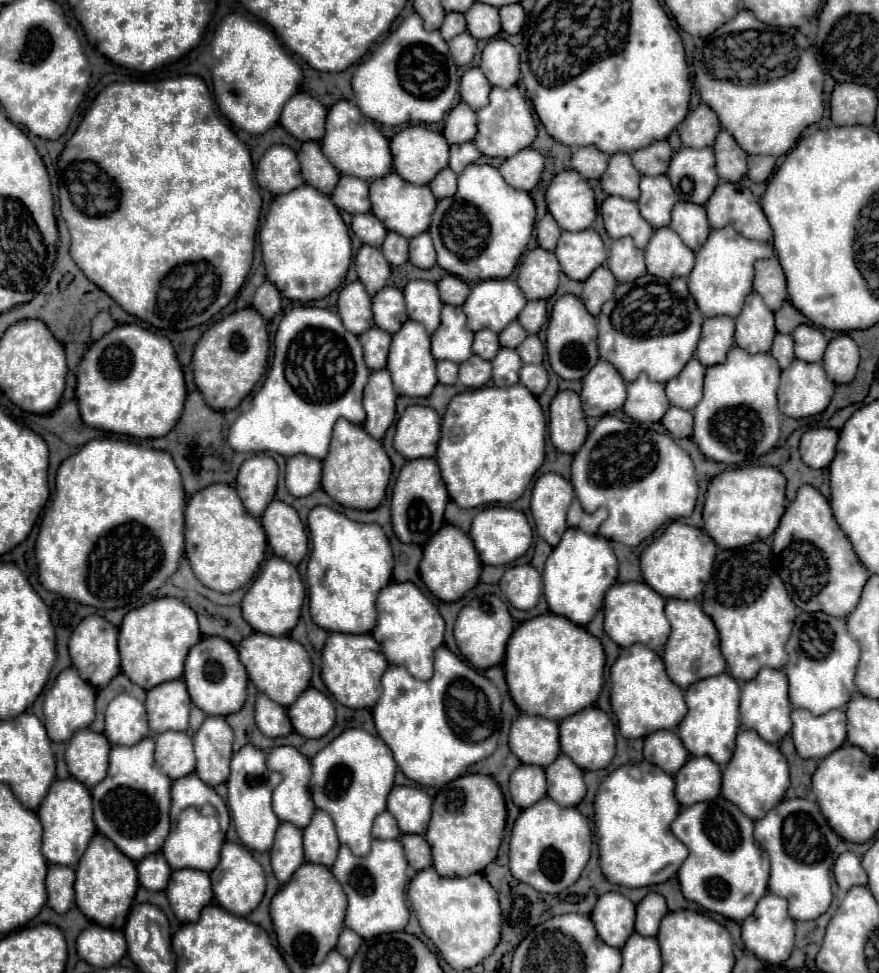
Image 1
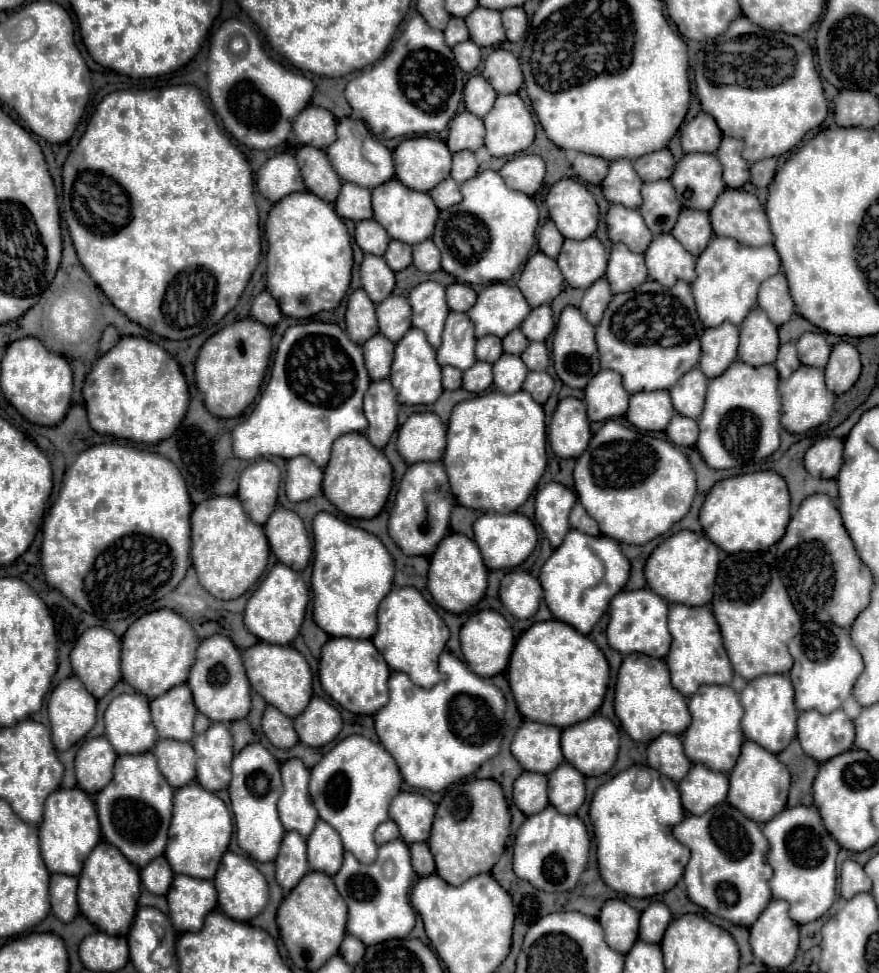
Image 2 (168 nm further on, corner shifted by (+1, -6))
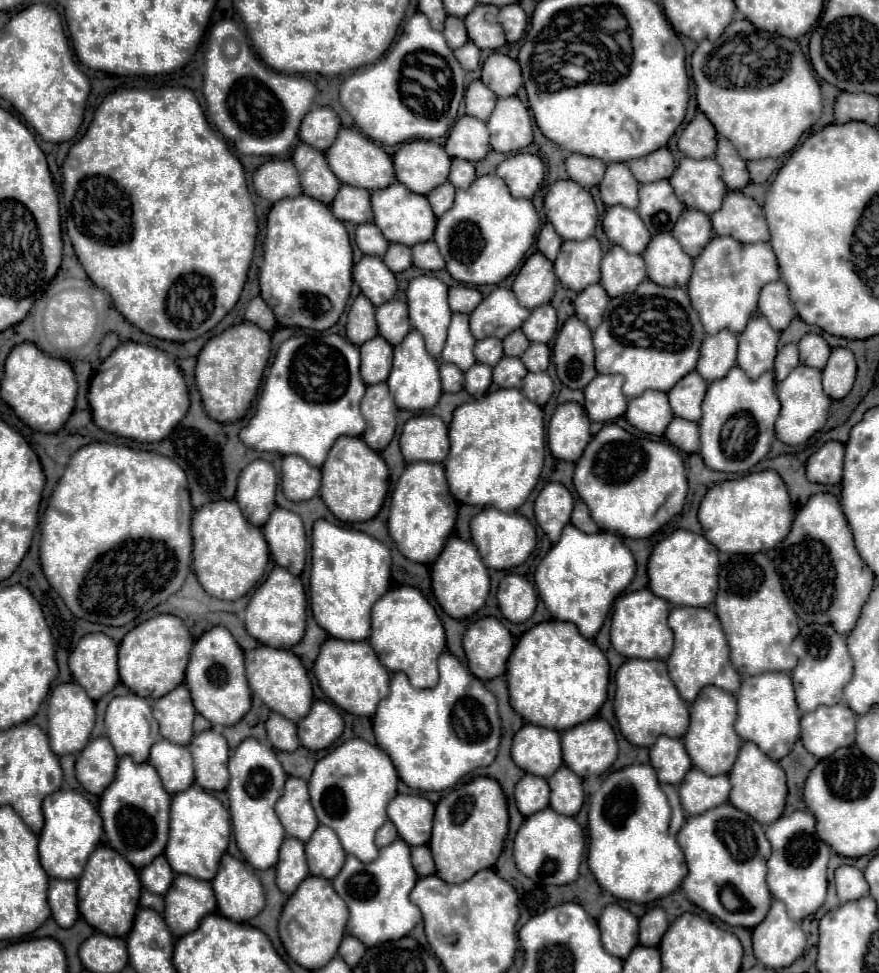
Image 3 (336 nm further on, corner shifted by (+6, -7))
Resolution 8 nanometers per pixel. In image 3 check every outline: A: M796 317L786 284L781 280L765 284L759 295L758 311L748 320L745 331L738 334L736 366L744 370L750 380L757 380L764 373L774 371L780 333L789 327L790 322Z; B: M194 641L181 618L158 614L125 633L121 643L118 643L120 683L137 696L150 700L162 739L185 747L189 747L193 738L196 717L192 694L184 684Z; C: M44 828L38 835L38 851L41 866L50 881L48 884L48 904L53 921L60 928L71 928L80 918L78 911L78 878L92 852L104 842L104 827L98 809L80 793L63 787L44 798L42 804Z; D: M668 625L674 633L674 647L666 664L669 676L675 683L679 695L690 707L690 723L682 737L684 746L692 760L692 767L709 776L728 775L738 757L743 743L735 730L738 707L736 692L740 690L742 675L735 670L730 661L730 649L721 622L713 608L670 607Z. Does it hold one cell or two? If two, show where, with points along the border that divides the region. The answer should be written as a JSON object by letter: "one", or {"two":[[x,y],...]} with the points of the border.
{"A":{"two":[[757,312],[768,322],[779,333]]},"B":{"two":[[183,683],[180,683],[151,702]]},"C":{"two":[[50,879],[75,879],[77,881]]},"D":{"two":[[735,695],[720,687],[706,685],[690,703]]}}

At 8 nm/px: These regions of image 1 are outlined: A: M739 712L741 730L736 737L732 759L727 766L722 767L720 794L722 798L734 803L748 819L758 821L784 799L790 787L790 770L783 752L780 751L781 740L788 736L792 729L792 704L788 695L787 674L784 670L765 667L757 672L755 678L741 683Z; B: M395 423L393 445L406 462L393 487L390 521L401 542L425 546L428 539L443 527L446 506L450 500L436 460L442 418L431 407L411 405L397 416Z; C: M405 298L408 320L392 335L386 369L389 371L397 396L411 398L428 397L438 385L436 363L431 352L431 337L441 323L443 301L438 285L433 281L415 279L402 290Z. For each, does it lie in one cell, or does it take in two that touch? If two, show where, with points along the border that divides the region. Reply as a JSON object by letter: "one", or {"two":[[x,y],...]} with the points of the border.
{"A":{"two":[[741,729],[751,729],[764,740],[779,746]]},"B":{"two":[[435,458],[420,457],[406,460]]},"C":{"two":[[408,320],[411,319],[419,322],[431,334]]}}

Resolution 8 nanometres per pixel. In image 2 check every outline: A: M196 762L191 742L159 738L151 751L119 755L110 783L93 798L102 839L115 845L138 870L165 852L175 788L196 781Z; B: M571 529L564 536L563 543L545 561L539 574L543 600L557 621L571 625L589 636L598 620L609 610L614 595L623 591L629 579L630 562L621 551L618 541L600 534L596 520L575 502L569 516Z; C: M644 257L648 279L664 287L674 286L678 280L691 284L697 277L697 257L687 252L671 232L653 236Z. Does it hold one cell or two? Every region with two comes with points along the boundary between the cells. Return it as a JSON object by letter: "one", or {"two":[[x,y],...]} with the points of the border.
{"A":{"two":[[150,752],[155,756],[157,768],[161,775],[174,788]]},"B":{"two":[[571,528],[576,528],[590,535],[599,534]]},"C":"one"}

